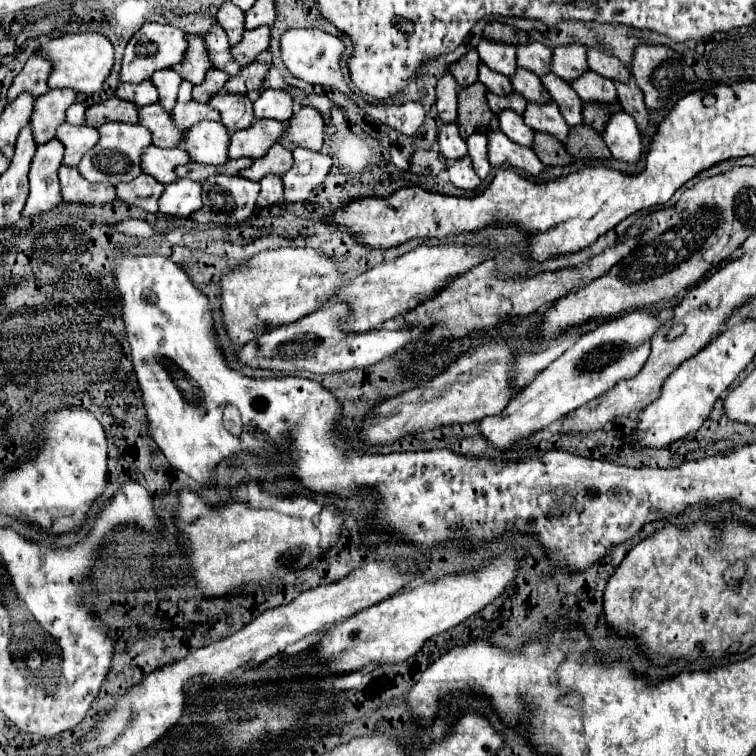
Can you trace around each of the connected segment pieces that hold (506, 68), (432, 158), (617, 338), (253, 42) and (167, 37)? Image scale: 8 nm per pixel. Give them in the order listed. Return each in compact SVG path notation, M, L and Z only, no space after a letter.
M482 38L476 46L478 54L480 54L480 60L484 64L488 64L492 70L500 72L500 74L506 74L506 76L512 76L514 70L516 70L516 48L510 44L496 44L492 40L486 40Z
M416 150L410 158L410 172L432 170L434 176L446 168L446 158L436 150Z
M646 310L626 312L602 322L598 328L586 332L570 350L566 350L558 360L554 360L546 370L542 370L526 388L522 388L520 394L512 398L512 402L508 404L508 408L504 408L502 414L482 418L480 432L494 448L506 450L512 448L512 444L518 438L546 428L562 416L570 414L572 410L588 404L590 400L610 390L616 382L638 374L638 370L650 356L650 338L662 326L668 326L668 340L684 332L682 324L676 324L672 320L662 322L656 314Z
M260 26L256 30L246 30L242 42L232 46L232 54L238 64L246 66L252 60L256 60L256 56L264 52L268 46L270 46L270 26Z
M146 22L128 42L124 50L124 62L122 62L122 72L120 80L122 82L132 82L138 84L146 78L152 76L152 72L162 70L162 68L172 68L174 64L180 64L184 58L184 50L188 48L186 32L172 26L172 24L160 24L160 22Z

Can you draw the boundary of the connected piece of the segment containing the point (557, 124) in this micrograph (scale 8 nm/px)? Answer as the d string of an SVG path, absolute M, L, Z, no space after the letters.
M546 102L546 104L528 104L524 114L522 114L526 126L530 126L532 130L538 132L548 132L554 138L558 138L560 142L566 140L568 134L568 124L564 122L558 106L554 102Z

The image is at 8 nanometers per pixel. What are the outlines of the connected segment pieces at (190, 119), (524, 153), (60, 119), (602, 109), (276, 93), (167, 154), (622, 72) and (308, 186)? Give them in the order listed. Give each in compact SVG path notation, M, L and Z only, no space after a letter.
M188 80L182 82L176 108L172 110L174 124L180 130L188 130L190 126L194 126L202 120L220 120L220 114L210 104L200 104L200 102L192 100L192 88L194 88L192 82L188 82Z
M500 130L488 134L488 160L494 168L500 166L516 166L526 170L528 174L540 174L544 164L538 160L532 148L514 144Z
M50 90L36 98L34 114L30 118L36 144L44 144L56 136L56 128L66 122L66 110L76 102L76 92L72 90Z
M586 102L582 108L584 124L592 126L596 132L602 132L608 118L612 116L612 108L618 108L618 102L604 104L604 102Z
M266 88L260 98L254 102L256 118L274 118L286 122L292 118L292 96L284 90Z
M148 146L142 154L142 172L154 176L162 184L172 184L178 180L174 168L178 164L188 164L190 156L184 148L156 148Z
M586 48L586 58L588 58L588 68L592 72L596 72L604 78L610 78L610 80L620 80L620 82L630 80L628 68L614 56L608 56L608 54L600 52L598 48Z
M296 148L294 152L294 166L290 172L282 176L284 182L284 200L286 202L302 202L316 192L316 188L324 182L326 174L332 168L332 158L314 152Z

